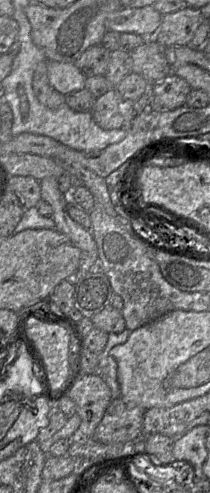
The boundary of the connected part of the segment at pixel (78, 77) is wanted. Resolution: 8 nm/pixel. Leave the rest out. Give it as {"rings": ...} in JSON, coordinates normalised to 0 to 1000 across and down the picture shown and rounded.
{"rings":[[[224,122],[224,152],[243,176],[310,195],[405,178],[414,156],[348,126]]]}

